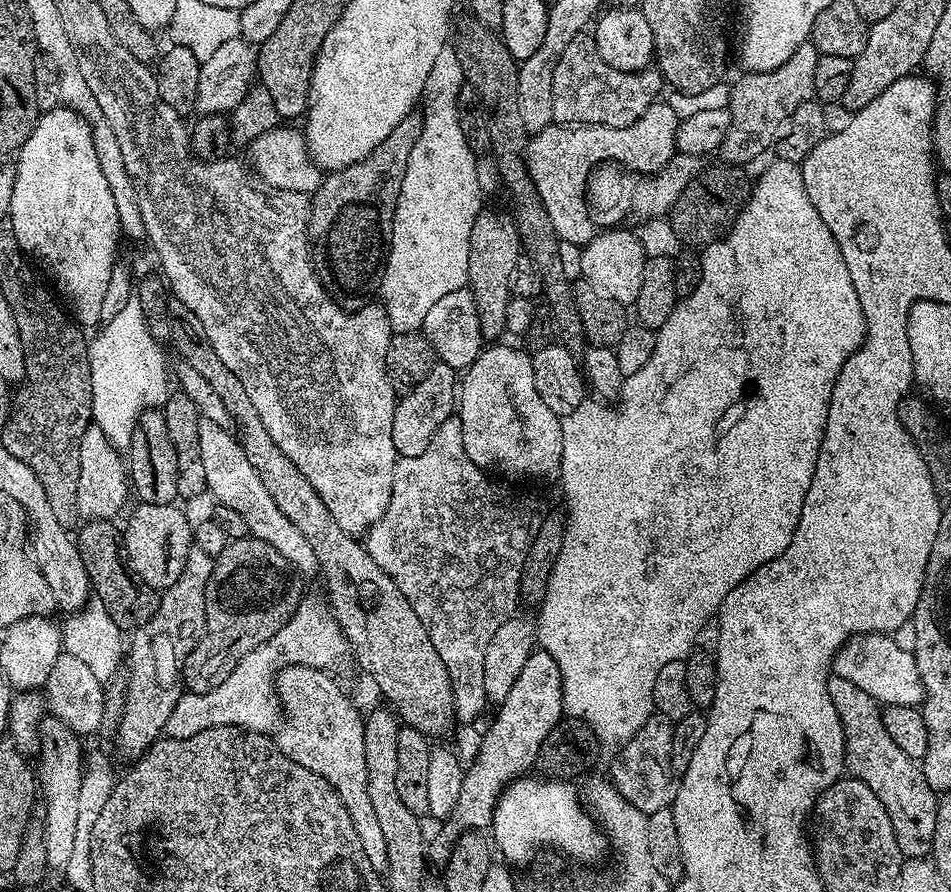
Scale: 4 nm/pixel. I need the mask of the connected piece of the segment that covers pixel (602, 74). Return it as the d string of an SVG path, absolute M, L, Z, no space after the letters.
M581 34L570 42L566 62L557 64L552 83L552 119L558 124L601 124L602 126L630 126L646 114L651 104L661 99L662 77L655 67L643 68L640 72L614 70L602 62L598 54L596 37Z

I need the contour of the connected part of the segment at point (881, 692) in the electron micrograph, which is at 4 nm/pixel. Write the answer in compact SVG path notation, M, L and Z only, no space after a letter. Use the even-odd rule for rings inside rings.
M865 632L858 636L849 636L832 659L832 672L854 682L874 698L881 706L919 705L924 699L924 687L918 674L916 657L912 652L903 652L891 635L882 632Z

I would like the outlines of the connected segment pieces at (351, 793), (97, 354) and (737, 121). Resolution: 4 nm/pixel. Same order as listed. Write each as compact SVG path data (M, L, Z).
M286 666L276 678L276 694L280 700L283 720L275 729L276 744L298 766L306 766L306 770L314 770L342 798L350 818L354 822L354 830L358 830L358 839L362 842L362 850L366 850L366 858L370 858L370 866L384 874L388 871L388 843L382 835L382 826L378 823L378 814L374 814L374 806L370 803L370 790L366 778L366 746L364 745L364 716L352 705L352 700L336 685L335 675L325 669L314 669L310 666Z
M132 295L130 302L126 302L126 307L118 310L114 318L103 321L102 327L96 334L96 337L91 337L88 346L88 365L92 379L92 419L95 427L100 428L102 434L106 434L106 438L115 448L127 450L132 445L132 435L141 416L148 409L160 408L168 401L170 368L168 370L160 361L161 345L153 341L150 330L146 326L146 318L142 314L142 302L138 302L136 295Z
M810 42L798 46L794 54L782 66L769 72L744 72L741 80L731 85L727 104L732 121L724 139L722 156L729 165L748 166L751 160L756 160L764 151L774 144L774 130L782 126L782 122L802 102L813 99L814 96L814 66L818 66L820 53Z

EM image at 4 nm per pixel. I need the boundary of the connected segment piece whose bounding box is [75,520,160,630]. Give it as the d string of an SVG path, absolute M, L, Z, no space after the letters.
M89 520L79 529L80 536L75 537L76 548L80 551L82 558L82 566L86 566L86 574L88 575L88 583L91 591L94 593L95 599L103 608L106 615L109 615L113 622L121 630L135 630L146 626L146 622L150 622L150 618L156 616L156 608L160 604L160 596L157 589L148 588L145 584L140 583L131 571L126 570L125 561L122 559L122 536L115 528L112 520Z

